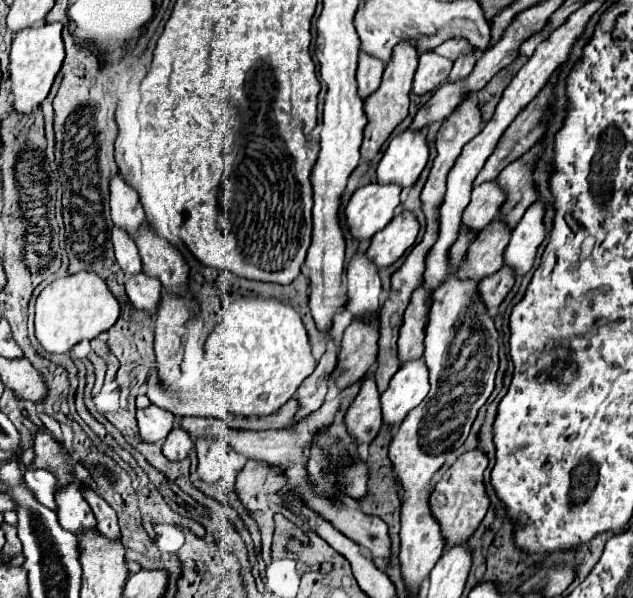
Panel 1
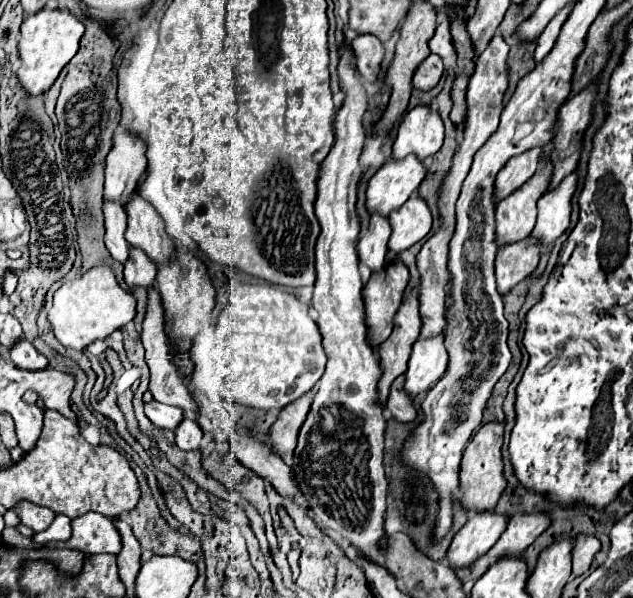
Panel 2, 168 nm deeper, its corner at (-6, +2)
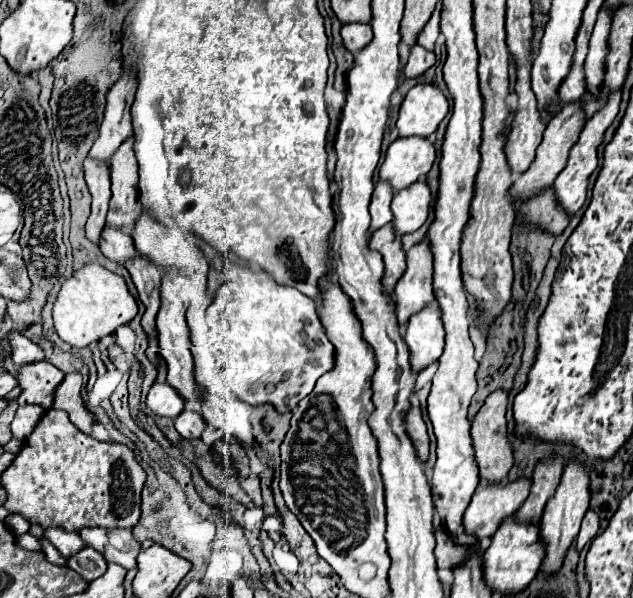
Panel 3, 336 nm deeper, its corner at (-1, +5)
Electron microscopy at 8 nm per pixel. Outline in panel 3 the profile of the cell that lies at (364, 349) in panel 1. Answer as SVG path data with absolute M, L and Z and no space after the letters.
M386 224L378 232L374 232L374 236L370 238L370 250L376 250L382 254L384 258L382 286L386 292L392 292L406 268L406 254L402 250L400 240L392 232L392 224Z

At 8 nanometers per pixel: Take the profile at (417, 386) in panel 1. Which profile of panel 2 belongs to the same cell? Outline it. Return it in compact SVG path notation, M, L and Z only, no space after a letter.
M443 335L417 339L409 359L409 369L405 373L405 391L411 397L427 393L431 383L435 383L445 373L447 363L449 355L443 345Z

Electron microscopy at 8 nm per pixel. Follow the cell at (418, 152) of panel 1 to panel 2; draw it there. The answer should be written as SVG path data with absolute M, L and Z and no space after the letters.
M415 105L399 123L393 143L393 157L403 159L415 153L421 161L433 157L443 145L443 121L431 105Z

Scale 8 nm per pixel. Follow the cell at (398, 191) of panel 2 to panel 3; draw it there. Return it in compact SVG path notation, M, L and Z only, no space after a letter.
M410 136L390 144L386 158L378 170L378 178L388 182L394 192L424 180L436 160L436 150L430 140Z

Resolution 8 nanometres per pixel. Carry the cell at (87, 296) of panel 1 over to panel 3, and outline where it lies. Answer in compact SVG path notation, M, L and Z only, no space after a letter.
M86 264L62 284L52 308L52 318L56 332L64 342L76 348L84 348L112 334L118 326L128 324L136 312L138 304L130 296L122 276L106 270L100 264Z

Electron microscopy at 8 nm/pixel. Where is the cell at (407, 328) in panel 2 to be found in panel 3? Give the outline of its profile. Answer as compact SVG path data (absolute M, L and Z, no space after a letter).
M428 240L416 244L406 252L408 268L396 284L396 318L404 328L408 318L420 312L428 302L434 300L432 294L432 254Z

